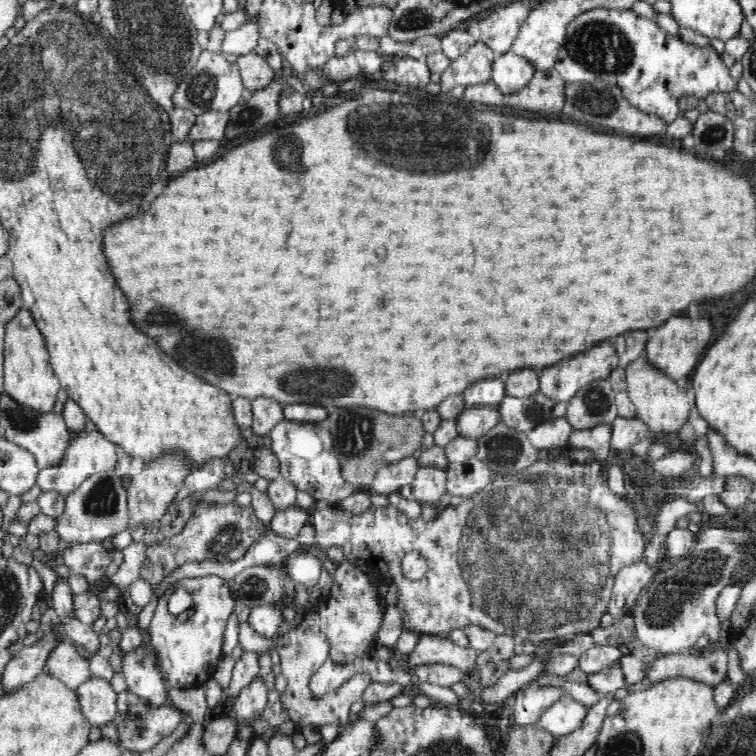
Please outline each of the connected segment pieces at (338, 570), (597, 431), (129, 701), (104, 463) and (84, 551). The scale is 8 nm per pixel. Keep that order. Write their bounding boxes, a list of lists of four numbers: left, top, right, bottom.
[[274,559,384,728],[569,423,611,463],[112,689,184,753],[37,423,116,494],[63,543,111,584]]

